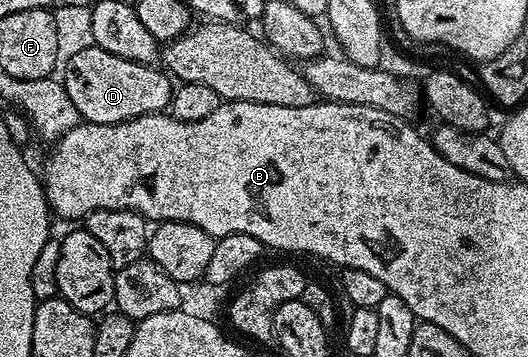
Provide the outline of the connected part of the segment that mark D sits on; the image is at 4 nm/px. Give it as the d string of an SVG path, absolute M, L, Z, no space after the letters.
M88 46L70 57L63 75L67 94L84 122L116 125L135 117L156 115L170 106L175 87L160 66L127 61L127 57L115 57L115 53L107 53L102 47Z

